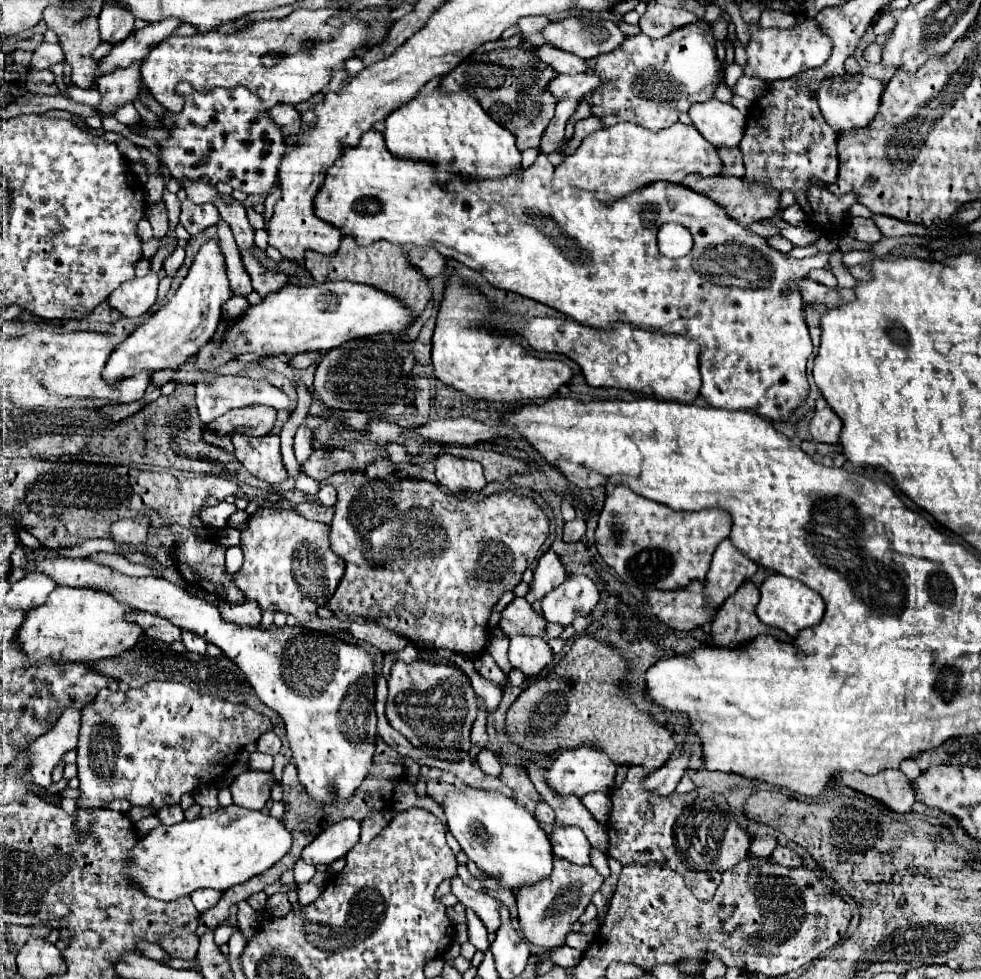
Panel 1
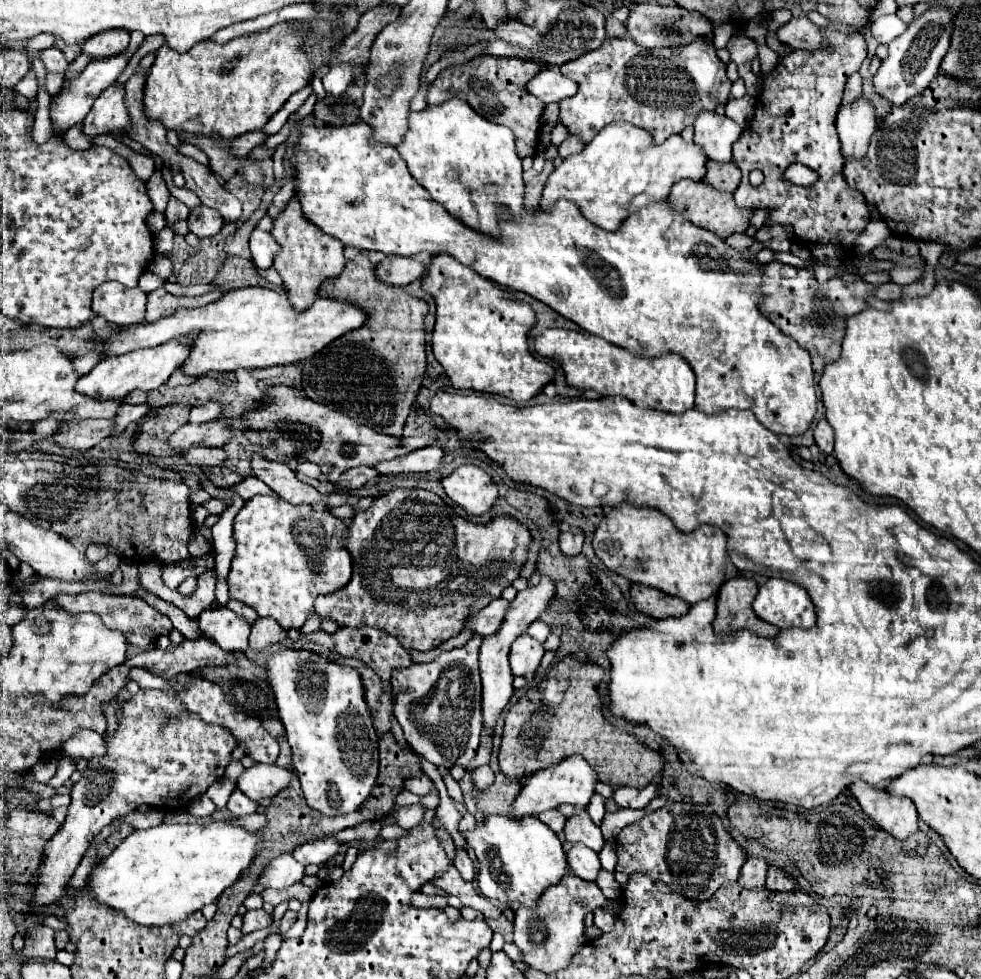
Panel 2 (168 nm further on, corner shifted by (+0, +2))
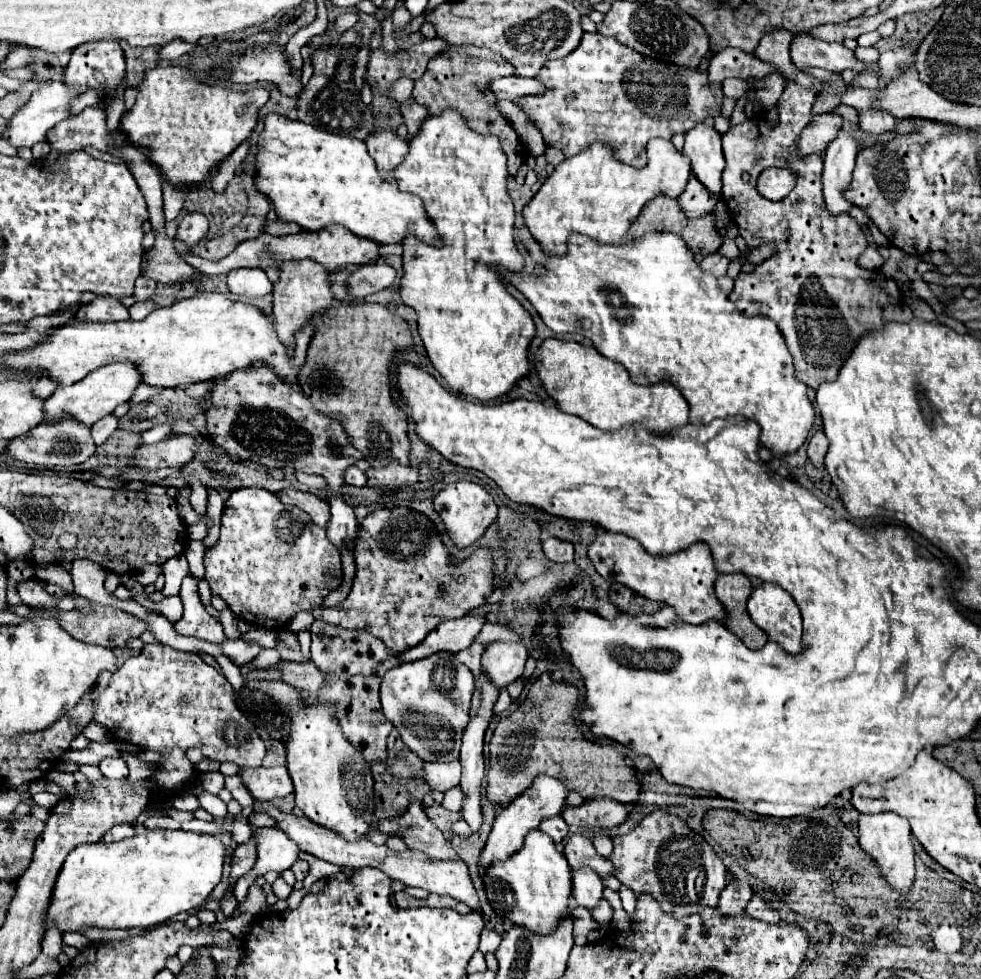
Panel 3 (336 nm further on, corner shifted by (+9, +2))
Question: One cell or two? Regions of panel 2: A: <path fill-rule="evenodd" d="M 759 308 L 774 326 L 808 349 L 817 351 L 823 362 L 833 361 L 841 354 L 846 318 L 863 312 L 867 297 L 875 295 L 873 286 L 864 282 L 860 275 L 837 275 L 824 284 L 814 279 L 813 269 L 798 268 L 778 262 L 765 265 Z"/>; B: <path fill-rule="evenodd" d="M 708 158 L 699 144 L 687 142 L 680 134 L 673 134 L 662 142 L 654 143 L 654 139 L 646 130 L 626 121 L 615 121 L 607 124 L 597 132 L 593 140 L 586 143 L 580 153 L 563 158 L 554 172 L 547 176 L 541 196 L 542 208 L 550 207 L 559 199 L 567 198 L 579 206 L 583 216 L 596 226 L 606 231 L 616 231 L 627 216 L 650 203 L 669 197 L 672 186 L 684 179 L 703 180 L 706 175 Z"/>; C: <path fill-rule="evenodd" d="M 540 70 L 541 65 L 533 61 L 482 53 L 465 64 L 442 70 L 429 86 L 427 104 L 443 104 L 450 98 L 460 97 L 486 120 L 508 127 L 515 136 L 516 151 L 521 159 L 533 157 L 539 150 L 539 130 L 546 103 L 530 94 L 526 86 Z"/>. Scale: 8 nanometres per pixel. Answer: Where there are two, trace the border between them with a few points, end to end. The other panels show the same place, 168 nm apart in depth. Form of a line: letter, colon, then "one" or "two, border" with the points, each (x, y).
A: one
B: one
C: one

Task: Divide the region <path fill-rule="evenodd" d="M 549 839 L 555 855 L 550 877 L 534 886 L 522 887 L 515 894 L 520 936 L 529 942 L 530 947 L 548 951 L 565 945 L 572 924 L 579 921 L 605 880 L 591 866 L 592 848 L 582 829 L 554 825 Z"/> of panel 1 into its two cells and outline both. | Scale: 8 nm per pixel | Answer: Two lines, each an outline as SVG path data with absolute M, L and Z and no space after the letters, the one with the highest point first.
M554 825L549 836L555 857L577 866L591 865L591 844L584 831L577 827Z
M555 857L550 877L534 886L522 887L515 894L520 936L529 942L530 947L540 950L550 951L564 946L566 936L572 930L572 924L579 921L604 880L591 865L577 866L568 863L568 860Z

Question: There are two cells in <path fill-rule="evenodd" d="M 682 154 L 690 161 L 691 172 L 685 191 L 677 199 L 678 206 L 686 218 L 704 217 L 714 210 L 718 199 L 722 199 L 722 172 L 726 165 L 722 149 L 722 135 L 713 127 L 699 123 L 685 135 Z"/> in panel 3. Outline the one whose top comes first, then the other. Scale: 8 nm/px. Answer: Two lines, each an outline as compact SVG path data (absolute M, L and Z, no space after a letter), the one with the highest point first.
M699 123L685 135L682 154L690 161L691 172L713 197L722 199L722 172L726 165L722 135Z
M690 174L685 191L677 199L677 202L686 218L696 219L711 213L718 203L718 198L713 197L701 185L701 182L695 179L694 175Z

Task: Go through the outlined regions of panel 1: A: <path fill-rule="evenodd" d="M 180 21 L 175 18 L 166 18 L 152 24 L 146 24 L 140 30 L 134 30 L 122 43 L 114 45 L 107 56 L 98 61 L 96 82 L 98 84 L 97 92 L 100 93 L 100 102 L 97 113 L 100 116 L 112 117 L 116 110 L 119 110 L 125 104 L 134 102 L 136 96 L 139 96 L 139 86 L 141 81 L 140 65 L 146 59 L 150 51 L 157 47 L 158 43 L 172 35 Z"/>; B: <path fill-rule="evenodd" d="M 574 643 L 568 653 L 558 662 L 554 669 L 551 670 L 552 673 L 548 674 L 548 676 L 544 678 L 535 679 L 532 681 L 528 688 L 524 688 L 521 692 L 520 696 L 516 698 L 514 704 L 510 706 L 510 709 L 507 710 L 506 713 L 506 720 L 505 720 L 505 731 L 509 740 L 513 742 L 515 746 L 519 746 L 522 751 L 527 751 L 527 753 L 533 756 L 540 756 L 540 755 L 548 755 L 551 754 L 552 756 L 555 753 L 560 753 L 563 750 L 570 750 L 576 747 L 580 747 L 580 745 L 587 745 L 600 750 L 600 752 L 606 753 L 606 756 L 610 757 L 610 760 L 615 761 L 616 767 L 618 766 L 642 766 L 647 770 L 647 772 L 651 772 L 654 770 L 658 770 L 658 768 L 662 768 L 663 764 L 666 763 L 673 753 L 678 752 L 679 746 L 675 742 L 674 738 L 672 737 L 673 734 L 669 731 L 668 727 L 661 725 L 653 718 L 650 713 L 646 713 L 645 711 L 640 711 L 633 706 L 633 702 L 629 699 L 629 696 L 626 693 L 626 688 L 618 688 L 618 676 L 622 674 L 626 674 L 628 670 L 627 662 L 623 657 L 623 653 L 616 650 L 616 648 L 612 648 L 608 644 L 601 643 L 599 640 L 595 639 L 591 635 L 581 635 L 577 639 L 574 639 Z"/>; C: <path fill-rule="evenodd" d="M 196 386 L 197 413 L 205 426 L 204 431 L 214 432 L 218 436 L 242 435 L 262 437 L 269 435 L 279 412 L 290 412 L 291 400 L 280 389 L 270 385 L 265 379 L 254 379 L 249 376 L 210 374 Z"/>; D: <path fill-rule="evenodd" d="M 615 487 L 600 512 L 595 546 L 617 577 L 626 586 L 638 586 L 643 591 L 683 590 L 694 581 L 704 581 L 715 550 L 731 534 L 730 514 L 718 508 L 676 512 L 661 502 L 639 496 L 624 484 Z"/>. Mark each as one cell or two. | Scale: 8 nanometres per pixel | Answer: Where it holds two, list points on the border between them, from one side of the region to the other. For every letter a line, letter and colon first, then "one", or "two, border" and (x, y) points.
A: two, border (141, 61), (134, 61), (128, 67), (107, 72), (96, 78)
B: one
C: two, border (278, 412), (269, 405), (250, 404), (226, 411), (204, 424)
D: one

